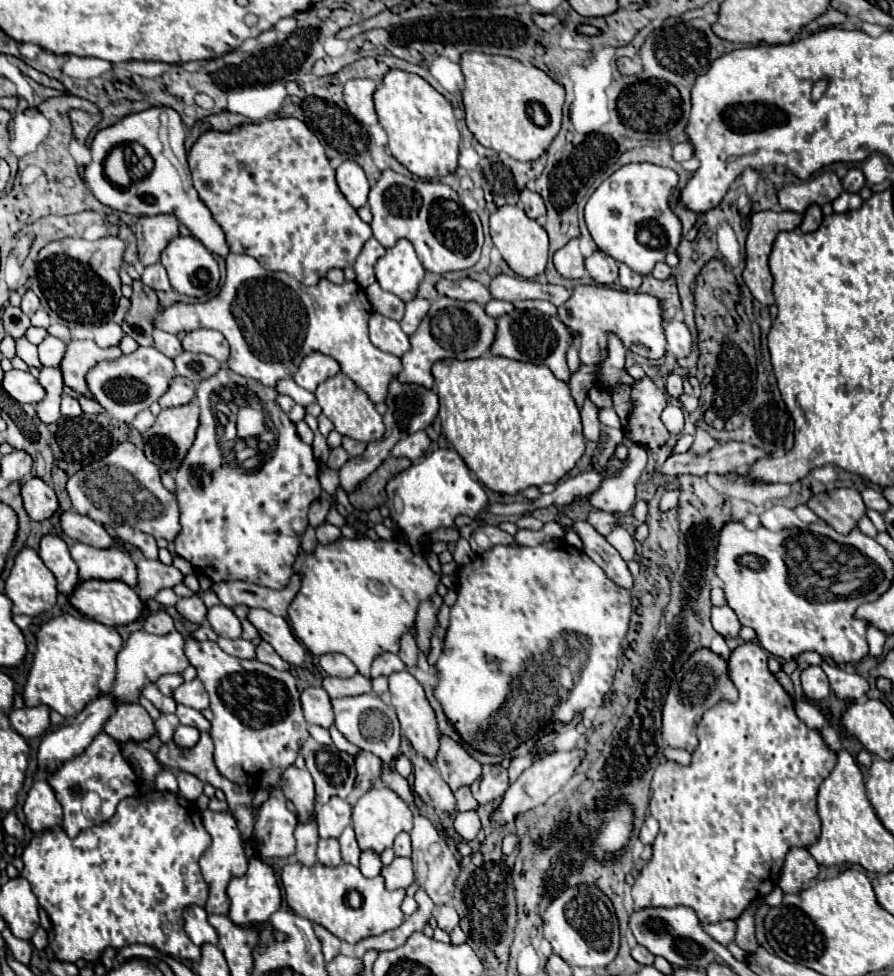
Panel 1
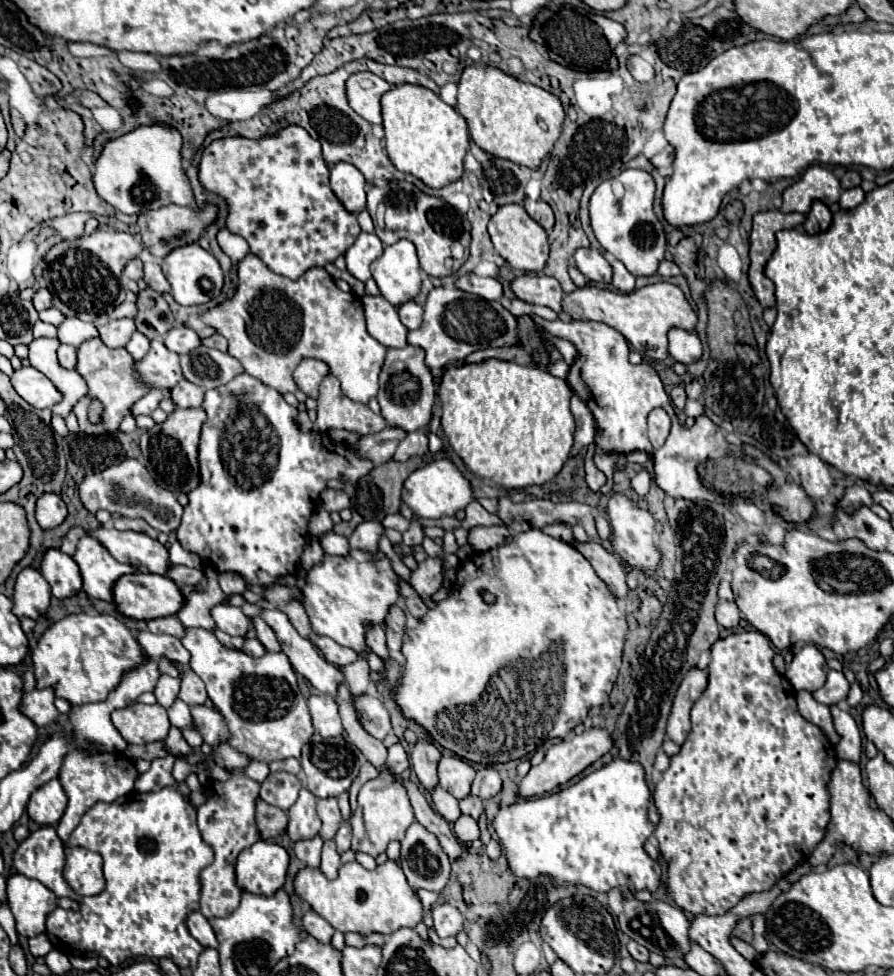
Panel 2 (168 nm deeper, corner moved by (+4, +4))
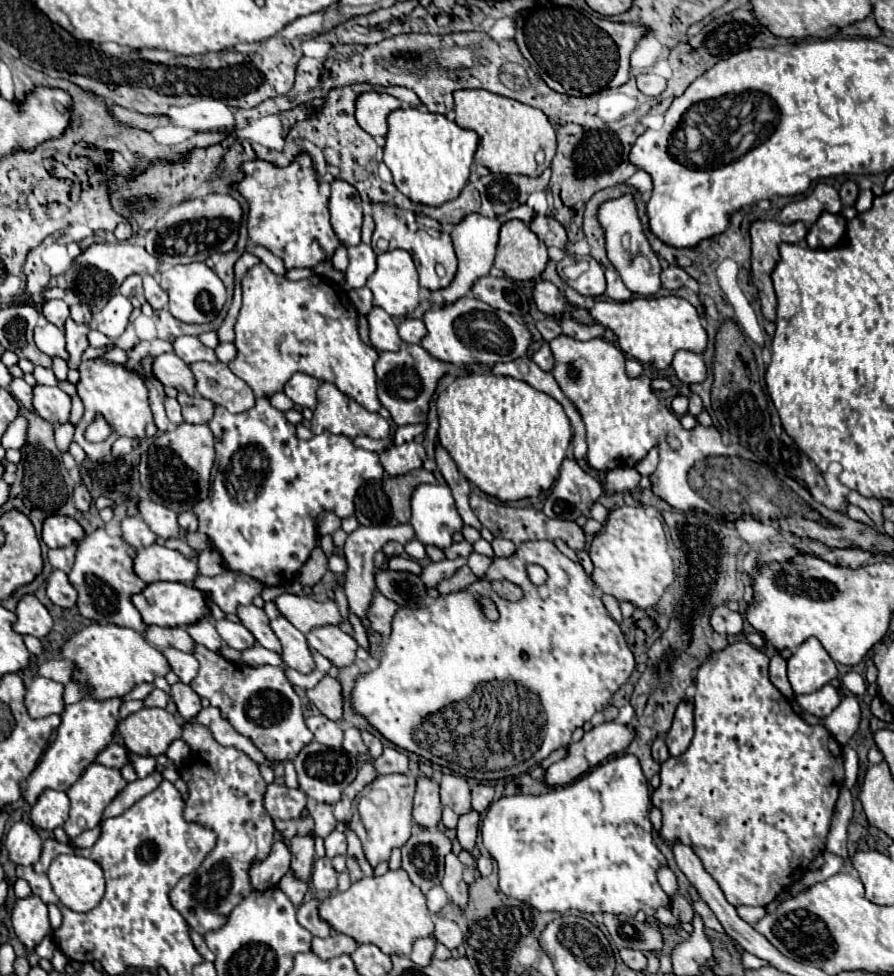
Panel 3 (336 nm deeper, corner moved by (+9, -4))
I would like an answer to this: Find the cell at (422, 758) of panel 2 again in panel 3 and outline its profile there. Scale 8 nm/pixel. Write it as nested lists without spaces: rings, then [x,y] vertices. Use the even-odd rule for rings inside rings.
[[[417,778],[413,820],[421,828],[435,828],[441,820],[439,784],[433,778]]]

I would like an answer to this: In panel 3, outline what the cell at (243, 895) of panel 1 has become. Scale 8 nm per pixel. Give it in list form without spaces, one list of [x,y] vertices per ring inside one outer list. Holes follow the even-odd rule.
[[[275,842],[265,860],[261,860],[261,862],[257,860],[251,864],[251,868],[249,868],[251,886],[259,892],[265,892],[265,890],[277,886],[279,880],[283,878],[283,874],[289,870],[289,862],[291,862],[291,854],[289,854],[287,846],[283,842]]]

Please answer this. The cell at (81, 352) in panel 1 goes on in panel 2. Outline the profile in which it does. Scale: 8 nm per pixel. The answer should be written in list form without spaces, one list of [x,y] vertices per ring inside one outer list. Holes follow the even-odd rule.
[[[92,338],[84,344],[80,344],[78,348],[78,366],[76,366],[78,374],[86,380],[88,384],[88,396],[84,396],[76,406],[74,406],[74,414],[78,418],[80,430],[84,434],[92,434],[92,436],[100,436],[100,434],[108,434],[108,432],[116,432],[122,418],[130,414],[134,402],[138,402],[142,396],[146,396],[150,392],[150,386],[146,386],[140,378],[138,378],[138,370],[134,370],[134,360],[132,356],[124,350],[124,348],[116,348],[110,350],[108,346],[104,346],[104,342],[100,338]],[[92,398],[98,398],[104,402],[104,420],[100,424],[90,424],[88,422],[88,404]]]

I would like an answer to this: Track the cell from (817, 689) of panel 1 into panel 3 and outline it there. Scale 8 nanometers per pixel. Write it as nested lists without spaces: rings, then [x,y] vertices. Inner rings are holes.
[[[809,638],[787,660],[787,676],[795,694],[811,694],[837,678],[837,668],[821,642]]]

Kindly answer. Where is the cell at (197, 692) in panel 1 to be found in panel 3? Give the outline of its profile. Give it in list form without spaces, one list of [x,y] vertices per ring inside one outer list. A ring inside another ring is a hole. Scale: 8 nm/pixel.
[[[183,682],[173,684],[171,696],[173,696],[173,702],[177,704],[181,718],[185,718],[185,720],[193,720],[197,716],[197,712],[201,710],[201,698],[193,692],[193,688],[189,684],[183,684]]]

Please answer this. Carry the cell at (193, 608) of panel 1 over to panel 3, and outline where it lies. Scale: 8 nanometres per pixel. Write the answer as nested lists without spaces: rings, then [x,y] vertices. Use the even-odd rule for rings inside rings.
[[[199,618],[195,624],[185,626],[185,630],[197,644],[203,644],[205,648],[209,648],[213,652],[217,652],[221,648],[221,638],[209,618]]]

